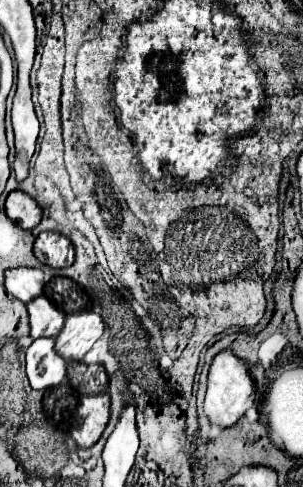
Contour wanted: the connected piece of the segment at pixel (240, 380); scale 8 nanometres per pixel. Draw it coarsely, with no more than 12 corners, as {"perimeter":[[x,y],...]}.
{"perimeter":[[232,351],[208,373],[204,411],[234,427],[254,405],[254,381]]}

